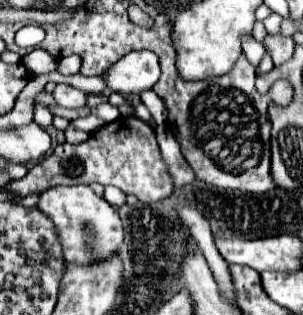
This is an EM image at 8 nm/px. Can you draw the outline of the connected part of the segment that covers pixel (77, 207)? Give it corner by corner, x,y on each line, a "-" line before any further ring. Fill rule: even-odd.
55,186
41,194
37,206
55,222
63,244
65,264
87,264
89,260
101,260
103,256
119,252
123,242
121,218
117,210
103,196
97,196
89,186

